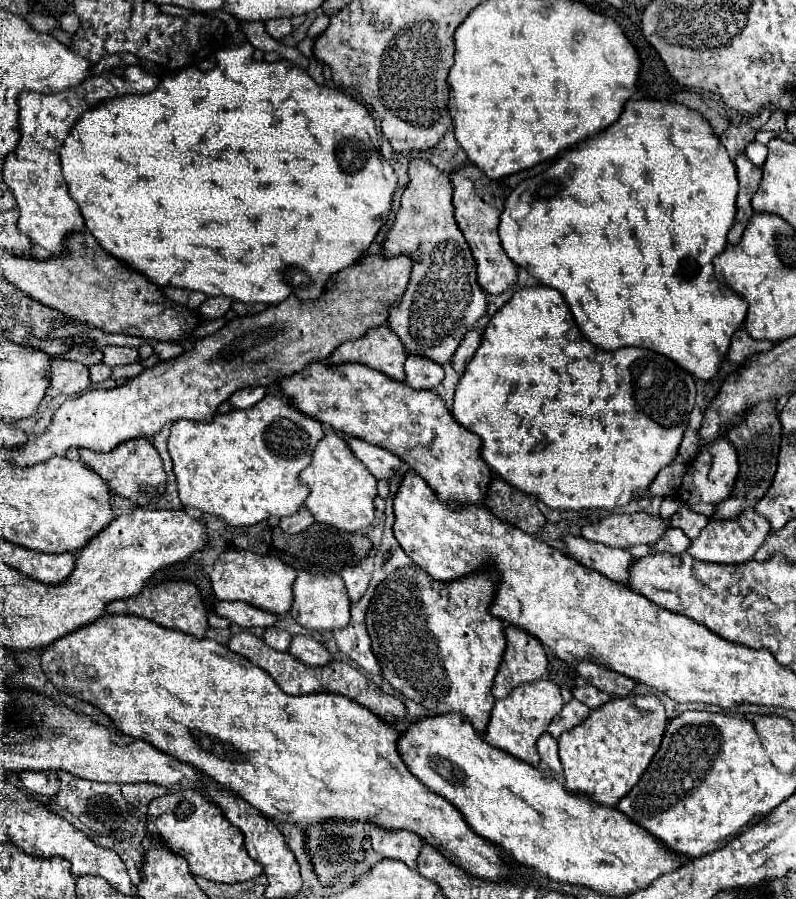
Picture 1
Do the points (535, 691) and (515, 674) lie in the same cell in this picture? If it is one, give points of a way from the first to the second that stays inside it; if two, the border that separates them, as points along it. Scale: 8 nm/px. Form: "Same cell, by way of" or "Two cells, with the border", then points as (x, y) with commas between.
Two cells, with the border (495, 699), (506, 698), (506, 696), (510, 695), (510, 692), (514, 690), (514, 688), (517, 688), (522, 684), (537, 682), (538, 680), (546, 678)

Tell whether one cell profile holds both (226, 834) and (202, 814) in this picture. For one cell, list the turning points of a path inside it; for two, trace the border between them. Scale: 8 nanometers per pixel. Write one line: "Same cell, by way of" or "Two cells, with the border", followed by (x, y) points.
Same cell, by way of (204, 827)

